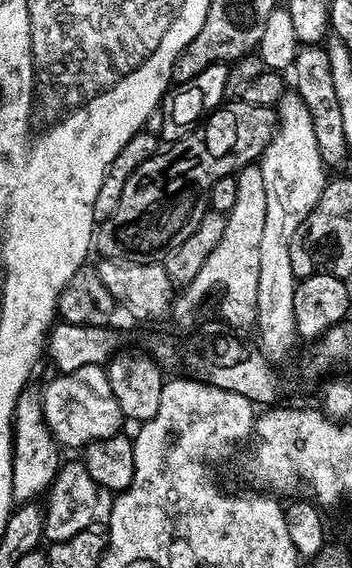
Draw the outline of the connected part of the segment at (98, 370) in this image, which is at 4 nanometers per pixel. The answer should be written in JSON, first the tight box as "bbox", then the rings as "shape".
{"bbox":[42,364,126,449],"shape":[[[101,364],[82,365],[82,369],[60,373],[55,377],[57,379],[50,380],[44,387],[42,406],[52,437],[61,448],[83,449],[99,439],[121,434],[123,427],[120,426],[125,426],[126,420],[122,409],[118,409],[114,389],[110,389],[108,372]]]}

